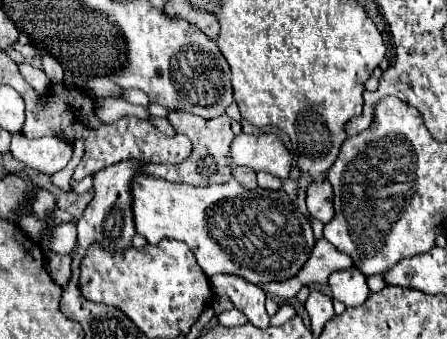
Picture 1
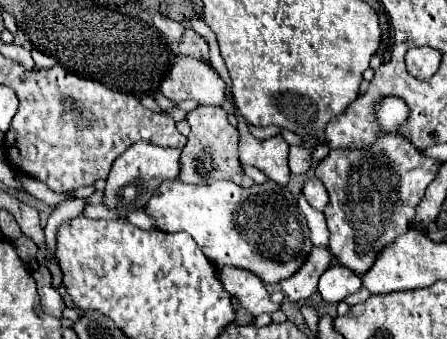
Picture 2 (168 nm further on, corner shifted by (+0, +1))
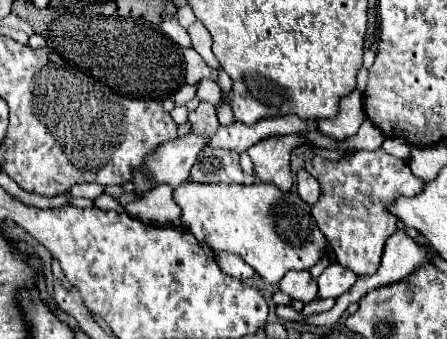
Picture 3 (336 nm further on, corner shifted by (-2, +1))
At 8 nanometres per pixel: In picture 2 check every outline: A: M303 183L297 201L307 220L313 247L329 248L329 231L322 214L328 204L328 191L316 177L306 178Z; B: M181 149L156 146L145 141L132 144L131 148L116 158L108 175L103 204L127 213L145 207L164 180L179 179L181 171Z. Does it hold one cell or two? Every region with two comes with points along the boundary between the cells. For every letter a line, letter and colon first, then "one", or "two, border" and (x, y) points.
A: two, border (301, 193), (310, 205), (321, 212)
B: one

